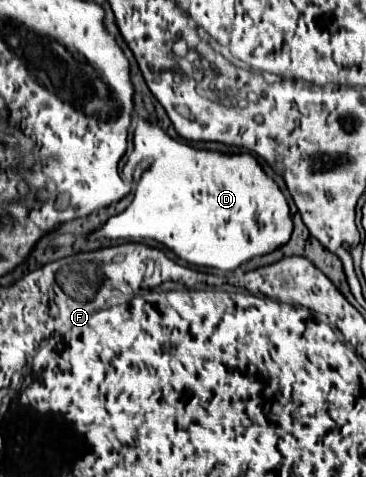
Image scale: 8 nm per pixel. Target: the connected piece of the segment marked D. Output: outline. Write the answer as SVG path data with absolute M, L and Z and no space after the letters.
M139 119L133 137L133 153L123 169L125 177L135 187L131 205L111 217L91 239L153 239L171 249L177 257L199 267L215 267L219 271L233 271L257 255L271 253L289 241L293 221L287 199L279 185L261 169L253 155L225 155L219 151L195 149L187 143L171 139L161 127Z

